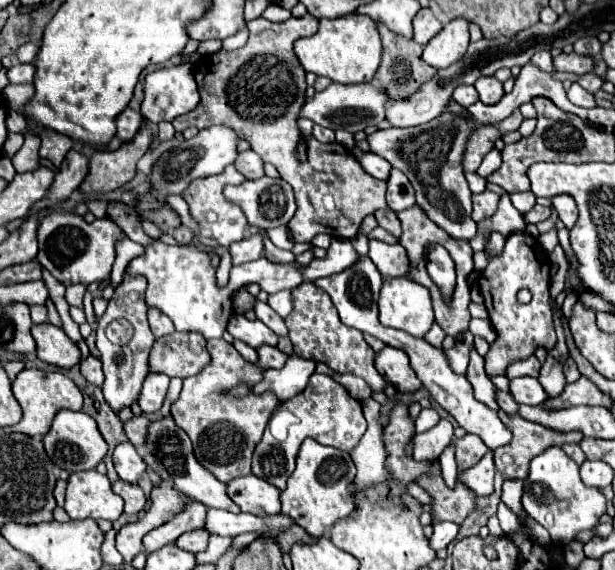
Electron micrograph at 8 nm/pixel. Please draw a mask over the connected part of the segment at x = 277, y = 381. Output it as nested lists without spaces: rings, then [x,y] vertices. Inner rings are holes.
[[[292,354],[288,356],[288,362],[280,370],[266,370],[262,382],[258,382],[252,388],[252,392],[254,394],[274,392],[282,402],[286,402],[304,390],[314,370],[316,370],[316,360],[308,360]]]

